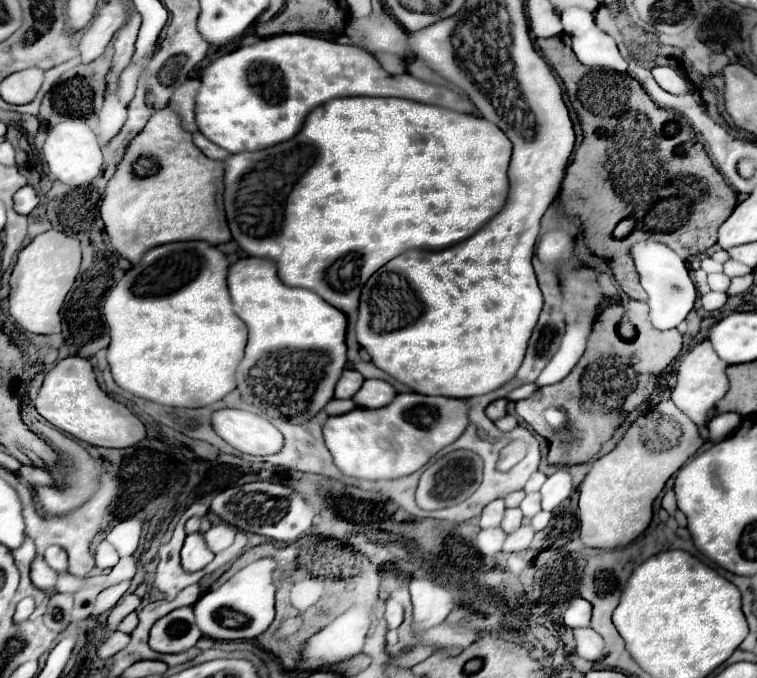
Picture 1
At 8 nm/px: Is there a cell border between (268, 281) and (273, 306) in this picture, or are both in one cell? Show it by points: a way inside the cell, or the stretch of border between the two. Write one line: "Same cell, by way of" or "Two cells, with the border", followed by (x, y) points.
Same cell, by way of (269, 294)

